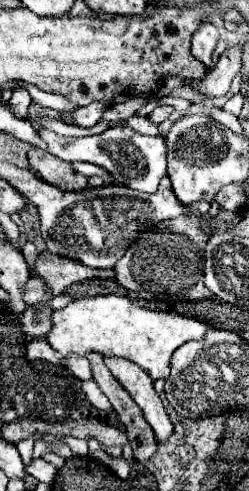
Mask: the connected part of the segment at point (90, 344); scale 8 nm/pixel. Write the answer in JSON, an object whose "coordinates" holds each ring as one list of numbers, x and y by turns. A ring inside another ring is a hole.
{"coordinates":[[96,295,84,299,72,299,66,307,54,309,52,331,46,335,46,341,52,349,60,351,64,357,80,355,94,351,100,355,122,357,138,367,142,367,152,379,164,379,170,371,170,357,182,343,190,339,202,339,210,329,204,321,184,317,178,313,162,313,142,309,132,303,128,297,120,295]]}

